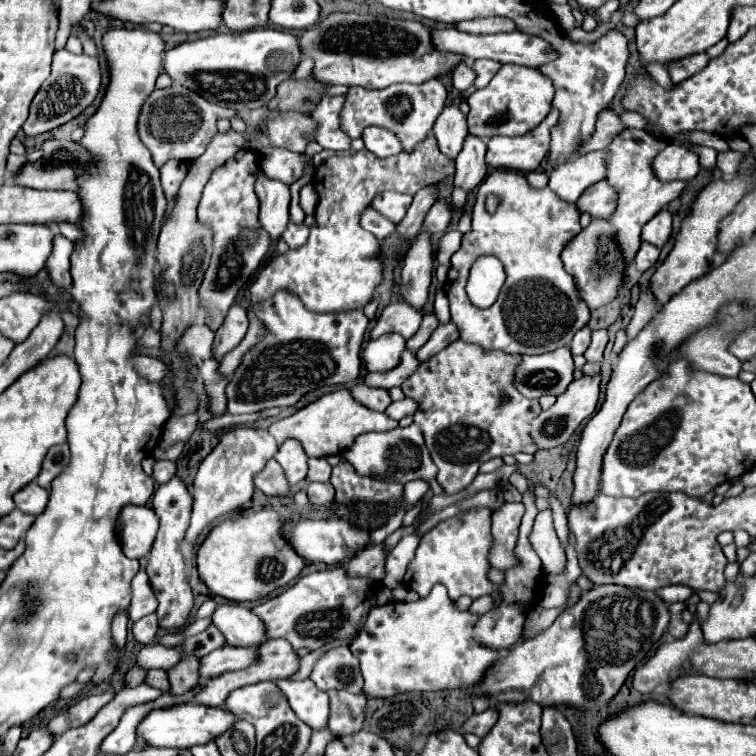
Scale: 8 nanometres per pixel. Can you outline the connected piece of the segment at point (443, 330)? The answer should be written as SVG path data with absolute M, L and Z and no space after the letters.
M452 322L440 324L440 326L432 332L430 340L416 352L416 358L418 358L420 362L426 362L428 358L432 358L434 354L438 354L442 348L446 348L446 346L448 346L450 342L454 342L454 340L458 340L458 330L456 330L456 326L454 326Z

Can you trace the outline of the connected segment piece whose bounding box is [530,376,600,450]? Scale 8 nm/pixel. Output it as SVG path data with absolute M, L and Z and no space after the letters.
M582 376L580 380L574 380L564 394L558 396L556 404L548 410L542 410L532 422L530 422L530 434L536 442L538 450L550 450L556 446L562 446L570 440L574 430L580 426L580 422L594 414L596 404L600 398L600 376Z

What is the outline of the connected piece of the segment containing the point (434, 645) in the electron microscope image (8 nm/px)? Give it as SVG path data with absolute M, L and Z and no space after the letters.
M440 584L432 588L430 596L420 598L416 602L388 602L386 606L372 608L358 638L350 644L352 654L360 660L360 668L364 676L364 694L370 694L372 698L388 698L408 690L416 690L416 692L446 690L446 688L470 690L482 680L482 676L492 666L492 662L500 658L500 652L480 646L468 636L476 620L478 620L476 614L458 610L454 602L448 598L444 586Z

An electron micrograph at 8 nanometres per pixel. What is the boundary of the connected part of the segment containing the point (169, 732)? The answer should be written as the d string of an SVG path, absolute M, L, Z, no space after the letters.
M198 702L188 704L176 704L162 710L152 710L140 724L138 724L138 736L142 736L150 746L154 748L192 748L196 744L206 744L224 734L224 730L230 730L236 722L236 716L222 708L212 706L200 706Z

